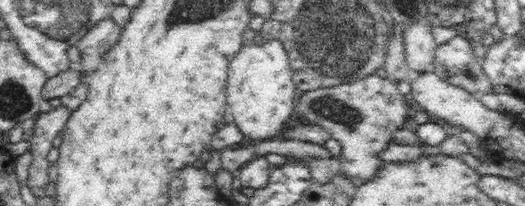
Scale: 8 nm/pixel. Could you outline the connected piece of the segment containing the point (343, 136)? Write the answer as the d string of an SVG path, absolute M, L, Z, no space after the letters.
M372 75L353 84L341 84L333 86L333 88L313 91L304 93L301 96L299 103L295 106L295 111L309 122L321 124L325 130L331 133L333 140L340 142L342 151L337 161L340 173L345 175L347 179L359 178L365 183L376 180L387 164L381 159L381 153L389 148L389 145L392 144L393 134L401 129L408 117L408 108L404 97L397 89L397 83Z

